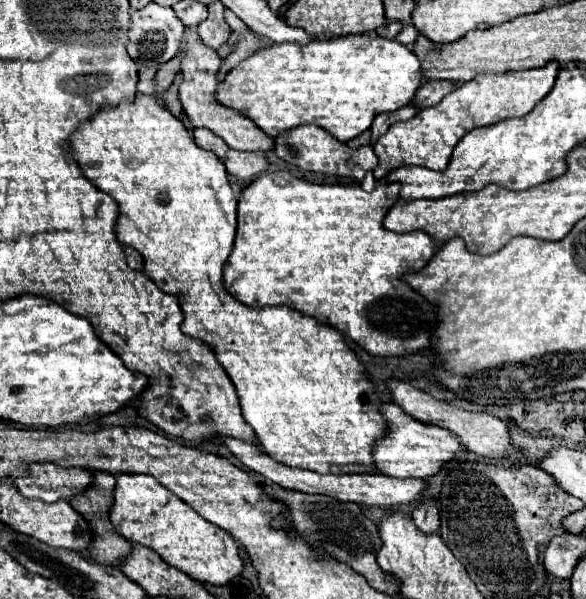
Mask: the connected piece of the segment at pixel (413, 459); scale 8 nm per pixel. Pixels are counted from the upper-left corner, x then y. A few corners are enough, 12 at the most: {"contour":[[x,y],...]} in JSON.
{"contour":[[380,404],[386,436],[374,466],[394,478],[428,478],[460,456],[456,436]]}

